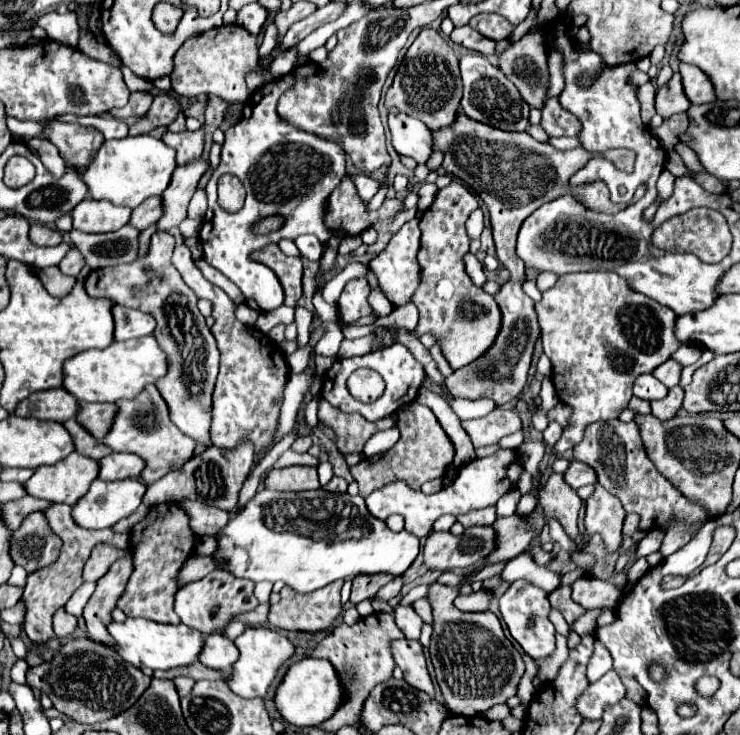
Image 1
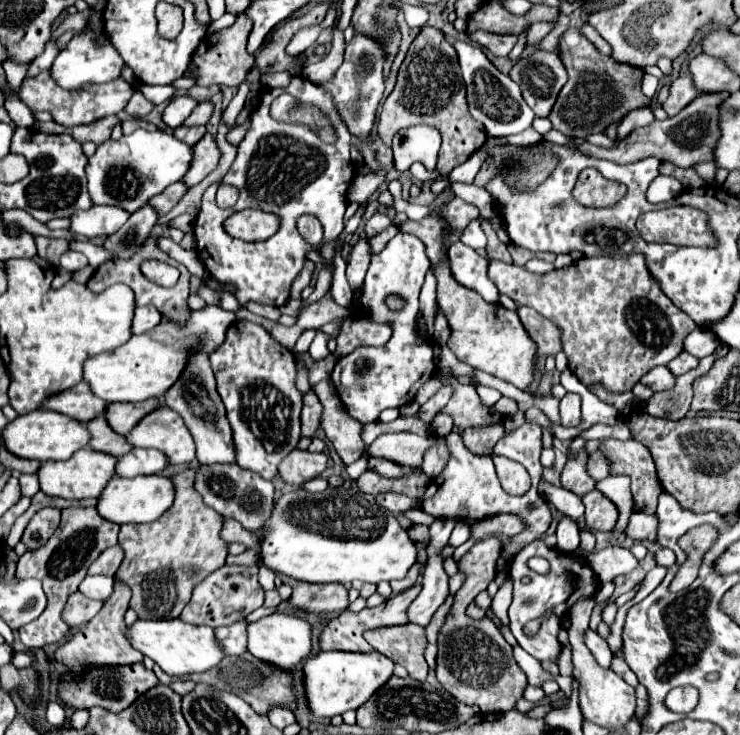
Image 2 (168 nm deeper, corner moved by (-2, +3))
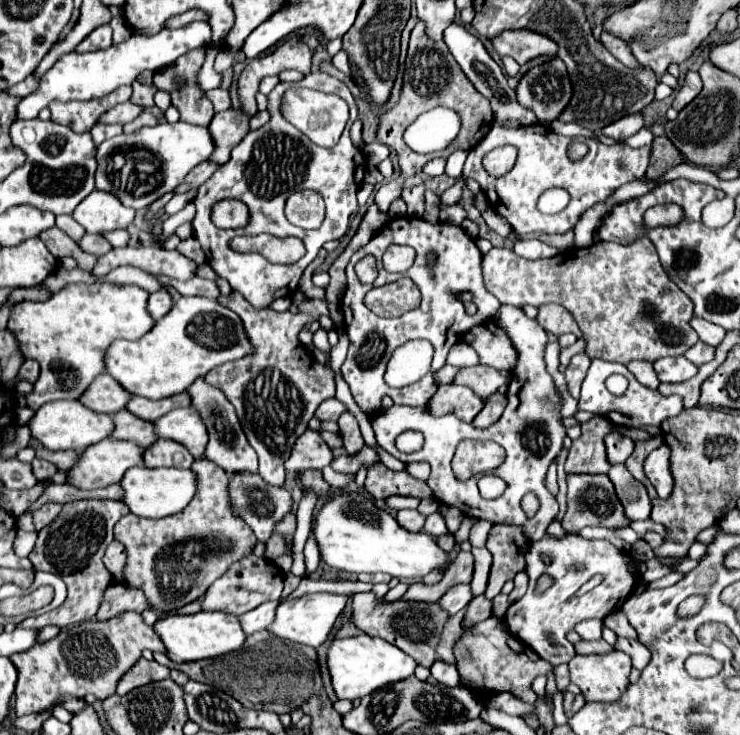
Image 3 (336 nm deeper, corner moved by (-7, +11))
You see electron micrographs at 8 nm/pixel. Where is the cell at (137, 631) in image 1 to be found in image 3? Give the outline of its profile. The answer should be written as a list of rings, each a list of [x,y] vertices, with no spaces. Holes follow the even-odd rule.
[[[198,612],[192,616],[170,616],[166,620],[156,622],[154,630],[162,638],[168,650],[166,652],[168,658],[178,664],[228,654],[232,650],[238,650],[246,640],[246,634],[240,626],[238,616],[232,616],[228,612]]]

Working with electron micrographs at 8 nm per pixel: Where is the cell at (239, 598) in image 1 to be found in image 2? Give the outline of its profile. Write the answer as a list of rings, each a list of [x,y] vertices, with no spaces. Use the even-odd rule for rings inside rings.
[[[225,564],[223,568],[211,572],[211,576],[207,576],[207,580],[203,580],[195,586],[195,592],[193,592],[189,604],[183,608],[181,618],[191,624],[205,624],[211,628],[219,628],[219,626],[227,626],[227,624],[233,624],[233,622],[245,618],[249,612],[253,612],[261,604],[263,604],[263,590],[257,582],[257,568]]]

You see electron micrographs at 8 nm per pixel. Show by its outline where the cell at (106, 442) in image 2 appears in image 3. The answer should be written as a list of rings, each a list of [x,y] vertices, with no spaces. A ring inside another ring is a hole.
[[[128,410],[114,414],[114,424],[116,430],[112,432],[112,438],[116,440],[134,440],[142,448],[150,448],[150,444],[158,440],[154,432],[154,422],[140,420],[138,416],[132,416],[132,412]]]

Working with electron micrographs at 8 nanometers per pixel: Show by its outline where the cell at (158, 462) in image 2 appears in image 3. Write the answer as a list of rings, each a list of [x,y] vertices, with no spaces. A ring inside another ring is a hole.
[[[158,438],[156,444],[146,448],[146,452],[144,452],[144,466],[148,466],[148,468],[176,466],[178,460],[182,462],[182,468],[190,468],[194,462],[188,448],[184,448],[182,444],[176,444],[174,440]]]

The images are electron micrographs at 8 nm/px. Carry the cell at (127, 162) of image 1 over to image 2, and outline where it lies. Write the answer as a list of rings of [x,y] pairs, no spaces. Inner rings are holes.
[[[139,128],[133,134],[123,136],[121,140],[107,140],[97,146],[97,152],[89,158],[85,168],[91,200],[93,204],[123,206],[123,210],[133,214],[143,208],[151,196],[179,182],[189,170],[189,162],[191,146],[161,130],[147,132]]]

